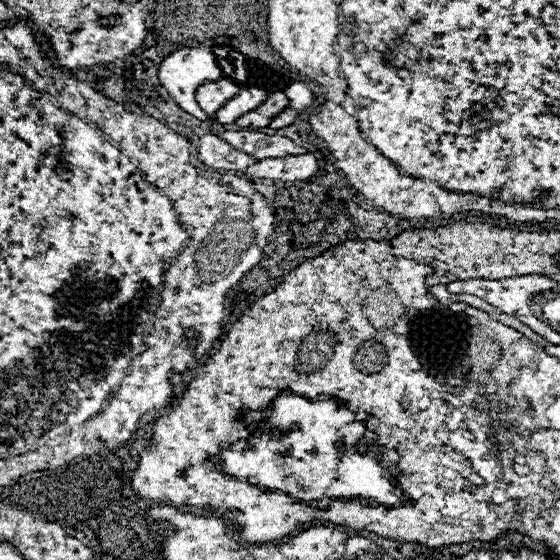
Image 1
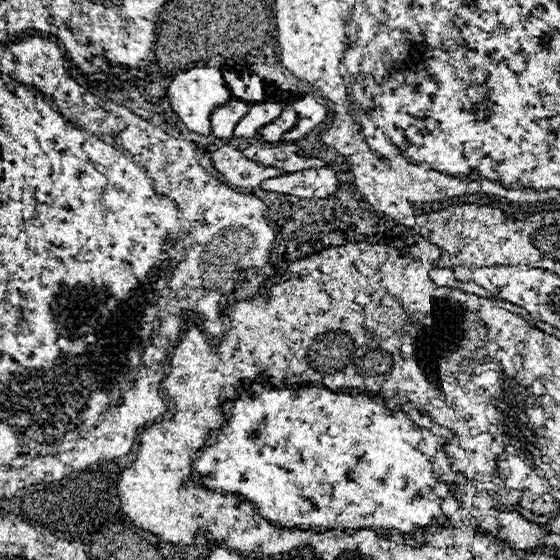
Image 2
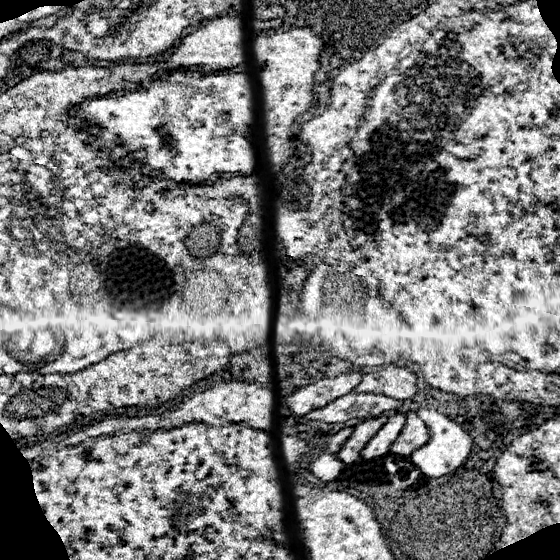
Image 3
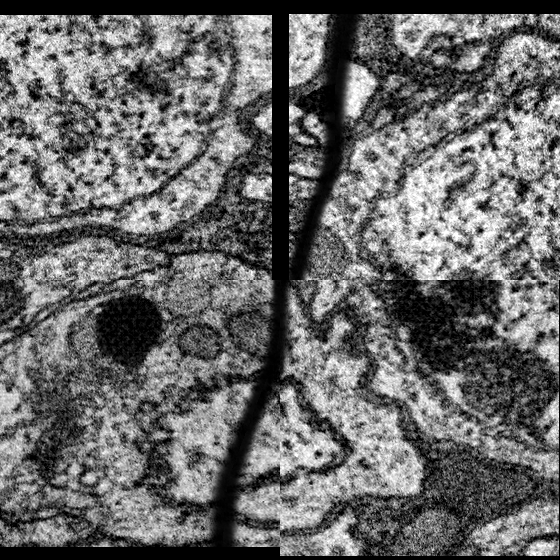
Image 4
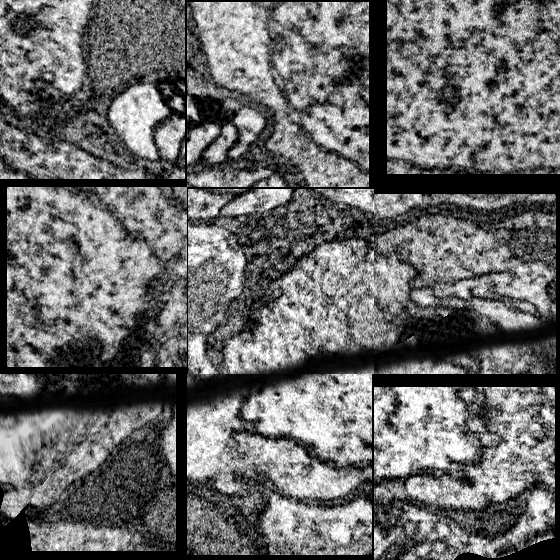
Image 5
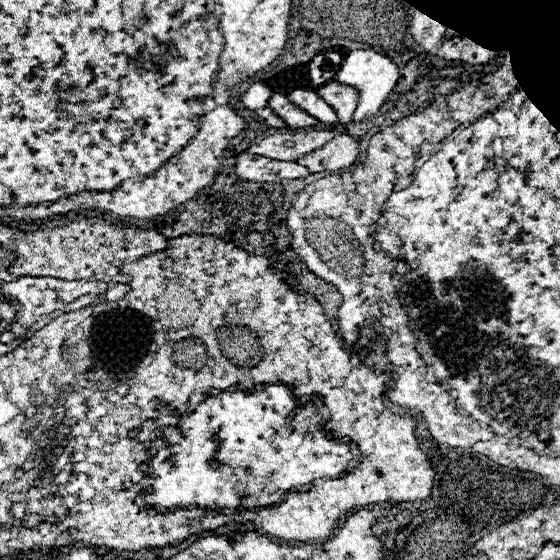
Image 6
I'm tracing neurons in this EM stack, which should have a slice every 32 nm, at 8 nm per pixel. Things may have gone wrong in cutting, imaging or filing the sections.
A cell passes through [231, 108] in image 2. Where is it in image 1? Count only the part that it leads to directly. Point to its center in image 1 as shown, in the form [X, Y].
[210, 96]

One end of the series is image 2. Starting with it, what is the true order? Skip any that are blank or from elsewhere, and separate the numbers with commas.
2, 5, 4, 6, 3, 1

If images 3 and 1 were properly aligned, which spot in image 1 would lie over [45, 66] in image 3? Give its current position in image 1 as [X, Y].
[420, 553]

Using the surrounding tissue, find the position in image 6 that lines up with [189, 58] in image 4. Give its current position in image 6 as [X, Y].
[182, 40]

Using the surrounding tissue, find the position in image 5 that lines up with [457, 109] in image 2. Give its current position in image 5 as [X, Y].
[423, 100]

